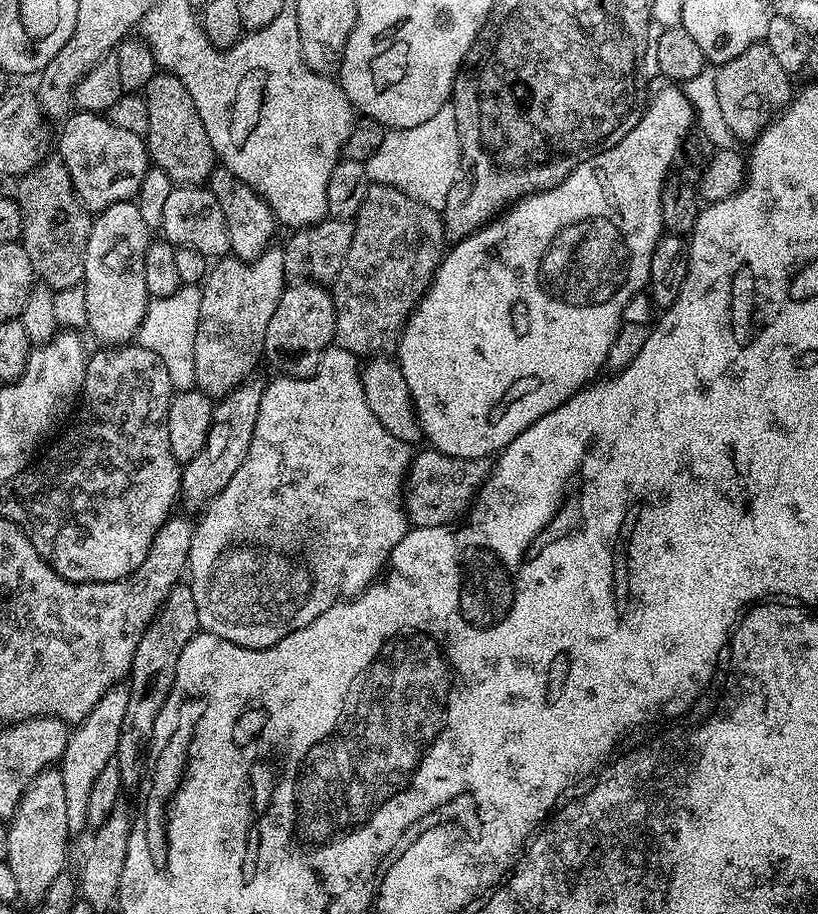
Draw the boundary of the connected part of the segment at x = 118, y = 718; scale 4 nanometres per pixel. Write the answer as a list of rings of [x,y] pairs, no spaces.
[[[127,683],[114,685],[106,690],[106,694],[102,694],[98,706],[94,706],[94,710],[90,710],[90,714],[86,714],[86,718],[79,721],[68,733],[66,750],[58,767],[62,774],[62,787],[66,790],[66,822],[69,833],[76,834],[88,824],[86,806],[90,803],[90,790],[94,787],[98,774],[102,774],[103,767],[115,761],[122,718],[125,717],[129,697]]]

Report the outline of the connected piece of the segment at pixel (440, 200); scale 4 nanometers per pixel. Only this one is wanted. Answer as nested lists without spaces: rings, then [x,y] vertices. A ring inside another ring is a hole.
[[[451,103],[444,104],[442,110],[434,114],[434,118],[426,118],[422,126],[393,128],[385,131],[382,146],[378,146],[378,150],[374,150],[372,157],[364,161],[364,169],[371,183],[394,186],[410,198],[414,198],[419,204],[425,204],[434,211],[443,213],[446,198],[450,195],[450,186],[454,186],[454,182],[460,176],[460,139]]]

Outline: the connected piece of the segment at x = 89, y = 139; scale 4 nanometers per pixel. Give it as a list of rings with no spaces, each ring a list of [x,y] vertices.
[[[73,111],[63,121],[58,158],[66,166],[81,204],[89,213],[106,210],[112,204],[132,200],[142,186],[150,167],[145,137],[122,130],[107,115],[99,112]]]

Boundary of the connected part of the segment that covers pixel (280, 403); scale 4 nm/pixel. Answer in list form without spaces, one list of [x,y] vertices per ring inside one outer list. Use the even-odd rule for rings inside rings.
[[[333,346],[322,354],[318,370],[313,376],[293,378],[280,374],[275,378],[277,380],[267,381],[262,394],[262,406],[258,406],[258,422],[254,426],[254,442],[250,442],[250,454],[246,454],[246,462],[242,462],[234,478],[230,478],[226,487],[199,513],[200,521],[195,521],[186,573],[187,583],[192,585],[194,603],[198,606],[201,629],[243,648],[274,646],[286,638],[286,634],[294,634],[294,630],[310,626],[310,622],[314,622],[318,614],[326,614],[330,606],[347,602],[365,592],[385,571],[394,546],[398,546],[398,542],[402,542],[410,530],[408,517],[404,515],[404,477],[408,475],[410,448],[394,438],[394,434],[390,434],[390,430],[386,430],[386,426],[374,418],[374,410],[366,406],[356,355],[350,350]]]

